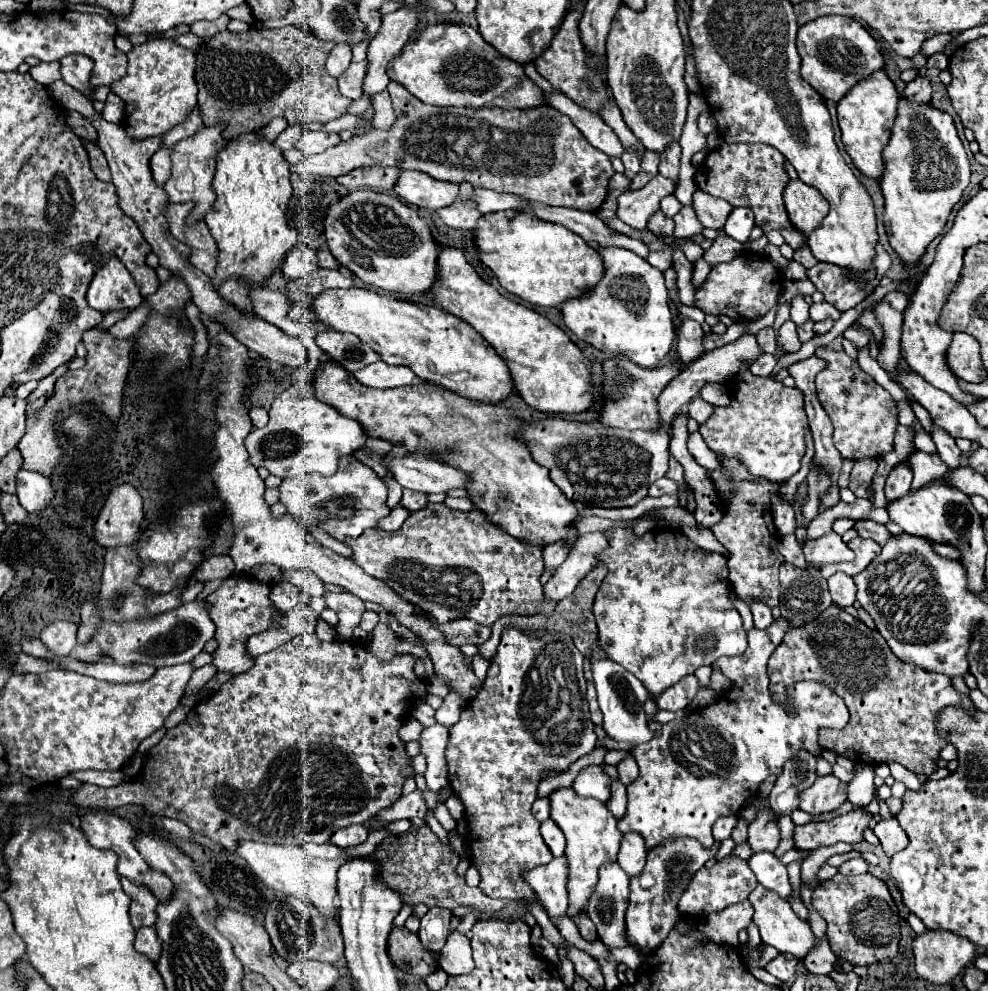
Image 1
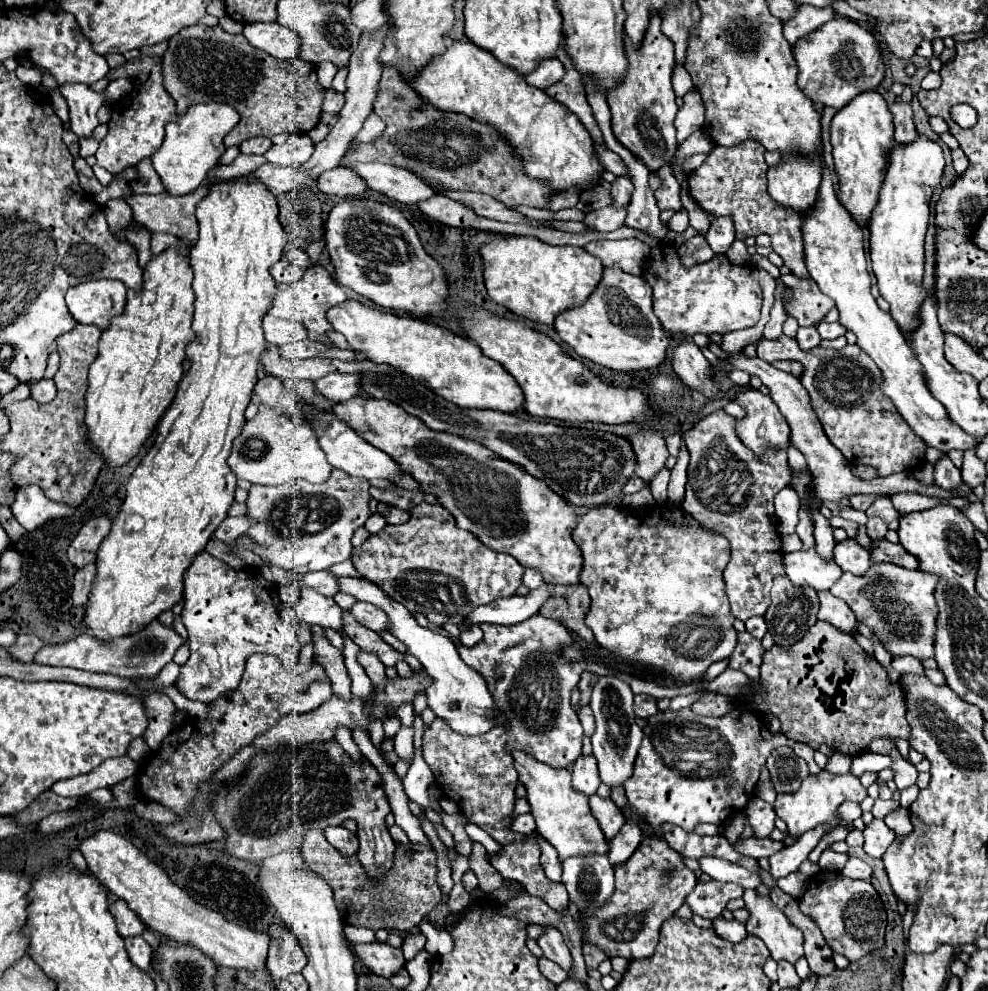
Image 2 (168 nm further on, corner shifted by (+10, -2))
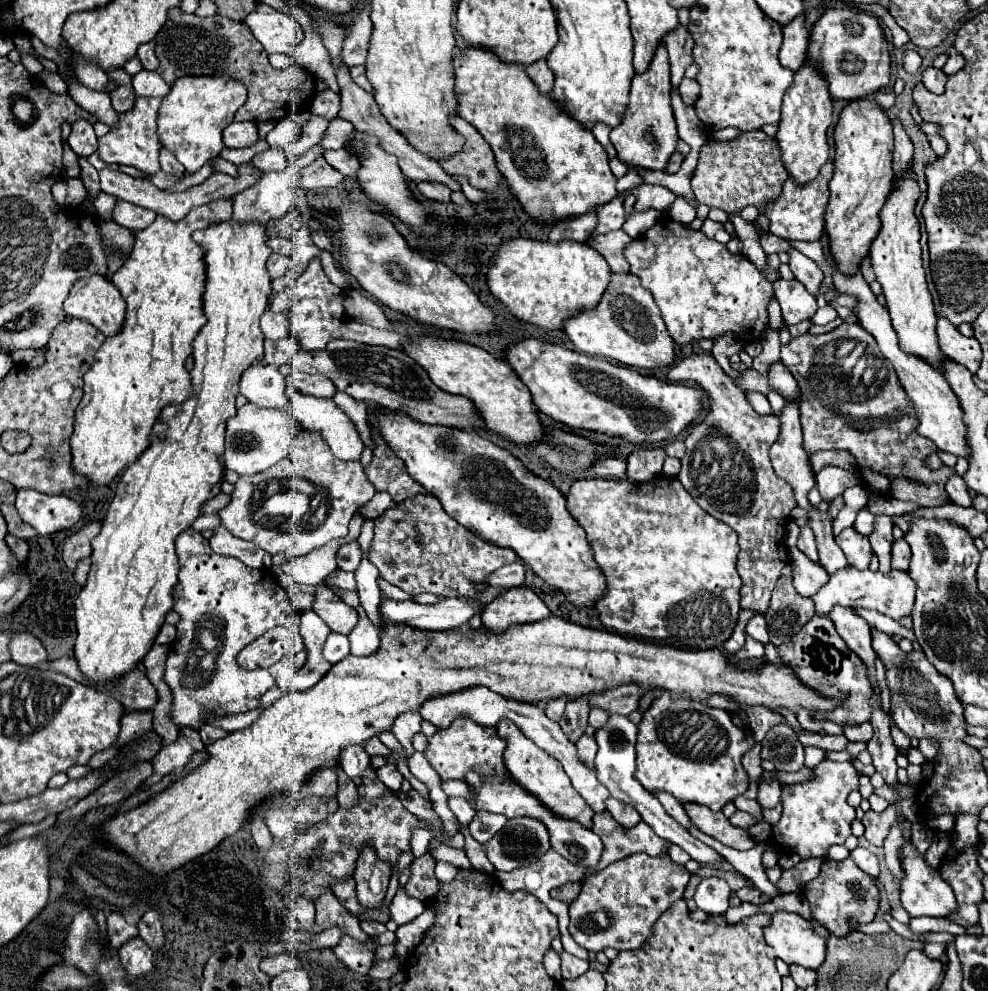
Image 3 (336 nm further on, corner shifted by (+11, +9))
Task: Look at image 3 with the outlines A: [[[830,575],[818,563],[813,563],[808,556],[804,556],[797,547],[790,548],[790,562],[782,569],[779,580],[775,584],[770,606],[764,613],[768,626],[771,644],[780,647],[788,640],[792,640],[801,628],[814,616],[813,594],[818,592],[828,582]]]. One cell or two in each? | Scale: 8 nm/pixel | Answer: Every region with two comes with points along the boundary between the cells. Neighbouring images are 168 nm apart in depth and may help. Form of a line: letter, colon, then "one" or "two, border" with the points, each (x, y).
A: two, border (790, 561), (793, 588), (801, 595), (811, 597)

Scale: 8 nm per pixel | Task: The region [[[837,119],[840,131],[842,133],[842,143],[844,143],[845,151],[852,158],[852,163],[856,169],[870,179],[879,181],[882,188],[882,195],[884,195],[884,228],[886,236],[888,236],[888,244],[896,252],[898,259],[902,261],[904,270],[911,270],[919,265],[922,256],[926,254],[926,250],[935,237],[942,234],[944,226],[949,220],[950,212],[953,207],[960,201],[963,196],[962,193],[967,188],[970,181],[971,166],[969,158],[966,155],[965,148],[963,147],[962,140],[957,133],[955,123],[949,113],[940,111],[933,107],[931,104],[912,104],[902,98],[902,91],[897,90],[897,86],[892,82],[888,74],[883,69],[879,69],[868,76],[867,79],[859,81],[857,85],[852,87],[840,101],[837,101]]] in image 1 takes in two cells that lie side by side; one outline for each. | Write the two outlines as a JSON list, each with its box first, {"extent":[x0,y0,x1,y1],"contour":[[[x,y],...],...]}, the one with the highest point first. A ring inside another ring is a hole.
[{"extent":[837,69,902,180],"contour":[[[883,69],[859,81],[840,101],[837,101],[837,119],[845,151],[852,158],[856,169],[870,179],[881,180],[884,174],[883,149],[888,146],[897,116],[897,105],[902,91],[892,82]]]},{"extent":[879,98,970,270],"contour":[[[900,98],[890,142],[883,149],[884,174],[879,183],[884,195],[883,222],[888,244],[902,261],[904,270],[911,270],[919,265],[932,240],[942,234],[950,212],[960,201],[970,181],[969,158],[956,130],[949,113],[940,111],[931,104],[912,104]]]}]

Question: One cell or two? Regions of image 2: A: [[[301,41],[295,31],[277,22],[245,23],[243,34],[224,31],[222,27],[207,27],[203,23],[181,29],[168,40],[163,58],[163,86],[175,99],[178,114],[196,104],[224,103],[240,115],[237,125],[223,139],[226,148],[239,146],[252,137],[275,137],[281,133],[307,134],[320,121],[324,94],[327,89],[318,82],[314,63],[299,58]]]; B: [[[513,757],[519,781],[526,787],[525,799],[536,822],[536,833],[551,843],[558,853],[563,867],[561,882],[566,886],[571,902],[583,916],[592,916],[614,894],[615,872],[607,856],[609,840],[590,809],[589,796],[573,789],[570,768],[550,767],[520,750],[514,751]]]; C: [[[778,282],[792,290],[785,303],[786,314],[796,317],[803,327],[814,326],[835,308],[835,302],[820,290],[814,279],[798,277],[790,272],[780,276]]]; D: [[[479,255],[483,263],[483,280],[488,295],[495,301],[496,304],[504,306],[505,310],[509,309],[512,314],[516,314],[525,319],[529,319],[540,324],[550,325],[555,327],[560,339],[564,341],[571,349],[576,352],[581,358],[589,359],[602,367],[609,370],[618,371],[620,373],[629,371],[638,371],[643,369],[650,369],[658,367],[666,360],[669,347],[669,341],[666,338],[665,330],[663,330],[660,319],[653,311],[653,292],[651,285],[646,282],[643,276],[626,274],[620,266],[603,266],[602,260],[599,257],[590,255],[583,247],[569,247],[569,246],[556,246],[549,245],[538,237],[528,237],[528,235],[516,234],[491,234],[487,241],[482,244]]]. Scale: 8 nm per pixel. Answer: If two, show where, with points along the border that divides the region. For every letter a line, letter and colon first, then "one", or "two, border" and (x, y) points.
A: two, border (243, 33), (243, 36), (251, 45), (264, 50), (274, 57), (298, 57)
B: two, border (606, 855), (585, 854), (570, 856), (562, 864)
C: one
D: two, border (604, 266), (601, 277), (591, 293), (581, 304), (562, 310), (554, 318), (553, 324)

